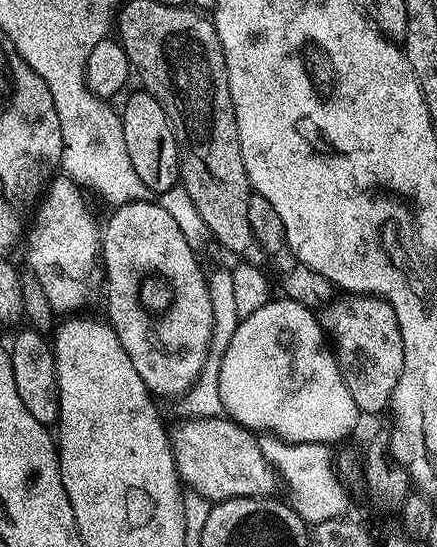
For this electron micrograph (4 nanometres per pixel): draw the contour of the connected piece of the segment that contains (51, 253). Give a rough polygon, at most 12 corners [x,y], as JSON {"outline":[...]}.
{"outline":[[56,174],[25,259],[56,314],[104,290],[101,227],[82,188]]}

